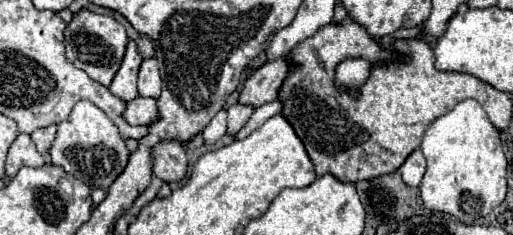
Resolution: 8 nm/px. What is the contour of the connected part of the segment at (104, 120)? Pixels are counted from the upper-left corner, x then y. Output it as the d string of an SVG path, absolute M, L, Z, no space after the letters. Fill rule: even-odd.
M80 100L74 106L68 120L58 124L58 134L50 148L50 156L52 156L52 164L62 166L66 172L76 176L78 180L84 180L92 188L96 186L106 190L126 168L130 154L114 122L92 102Z

